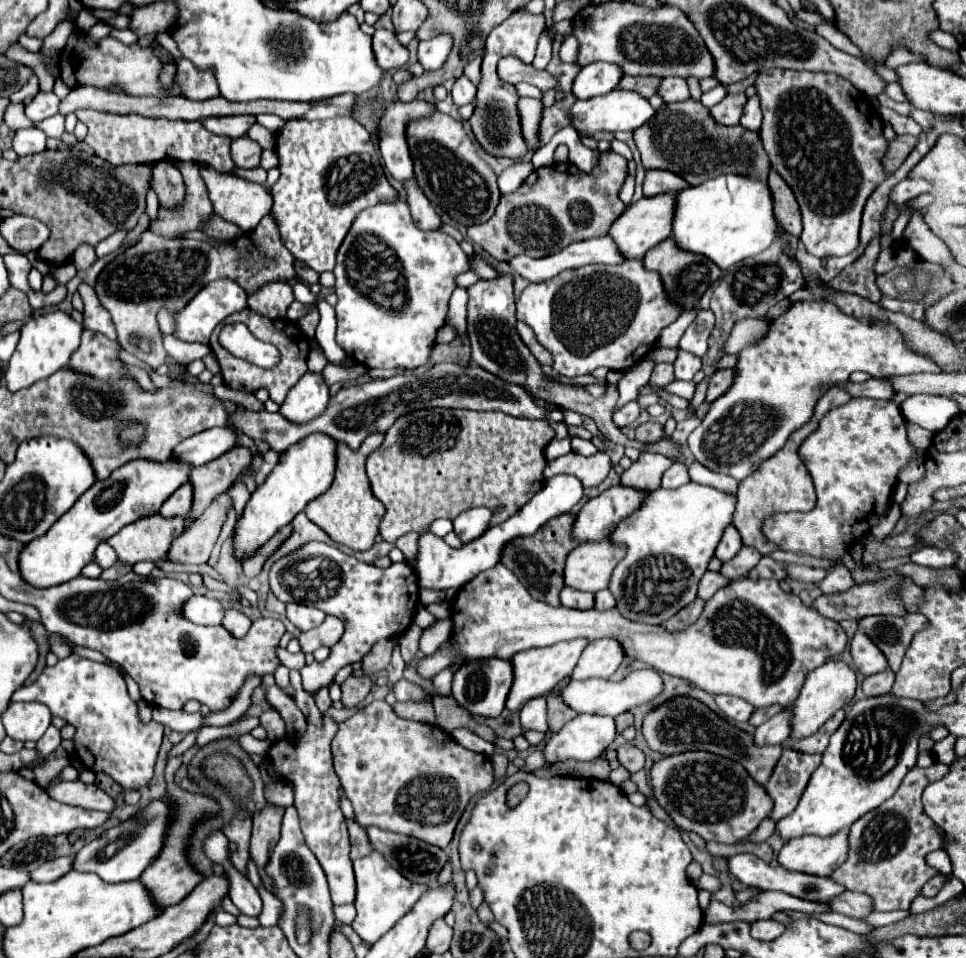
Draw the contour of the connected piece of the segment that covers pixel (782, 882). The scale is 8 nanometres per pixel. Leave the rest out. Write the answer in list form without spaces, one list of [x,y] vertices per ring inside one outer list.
[[[741,853],[741,855],[729,857],[729,871],[731,871],[731,875],[735,875],[741,883],[745,883],[749,887],[755,887],[755,889],[777,889],[777,891],[785,891],[789,895],[795,895],[795,897],[801,897],[801,899],[807,899],[807,901],[829,903],[835,895],[845,891],[843,885],[835,883],[829,877],[815,877],[815,875],[785,871],[781,867],[769,867],[765,861],[761,861],[757,855],[751,855],[751,853]]]

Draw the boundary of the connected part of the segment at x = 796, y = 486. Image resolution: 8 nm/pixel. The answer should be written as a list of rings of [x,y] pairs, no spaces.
[[[833,389],[833,391],[827,391],[825,397],[821,397],[815,405],[815,413],[811,417],[811,421],[805,423],[805,427],[797,429],[789,441],[785,443],[785,447],[781,451],[777,451],[773,457],[769,457],[755,473],[751,473],[747,479],[743,479],[739,483],[739,491],[737,491],[737,509],[733,513],[733,525],[737,527],[737,531],[741,533],[741,539],[743,539],[743,545],[751,545],[755,547],[761,555],[767,555],[771,551],[775,551],[777,547],[773,543],[769,543],[763,535],[761,535],[761,523],[767,515],[771,513],[777,513],[777,511],[809,511],[815,507],[817,503],[817,495],[815,495],[815,489],[813,489],[813,479],[809,477],[809,471],[805,469],[805,465],[801,463],[799,455],[797,455],[797,449],[799,445],[803,443],[805,437],[809,437],[819,421],[833,409],[833,407],[841,407],[845,403],[851,401],[851,395],[847,391],[841,391],[841,389]]]

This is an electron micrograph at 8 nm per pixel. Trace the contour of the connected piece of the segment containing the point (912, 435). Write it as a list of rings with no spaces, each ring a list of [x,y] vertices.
[[[905,419],[905,427],[907,427],[907,435],[909,435],[909,441],[917,447],[917,449],[927,449],[931,445],[931,439],[933,439],[933,433],[921,429],[919,425],[913,425],[911,421]]]

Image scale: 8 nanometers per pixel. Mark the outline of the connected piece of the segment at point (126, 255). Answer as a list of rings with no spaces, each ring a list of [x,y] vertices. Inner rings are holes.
[[[269,213],[253,231],[231,241],[219,239],[217,245],[195,239],[167,239],[149,229],[143,231],[141,239],[117,255],[99,273],[95,283],[95,293],[101,305],[111,313],[117,327],[119,345],[149,367],[157,369],[167,361],[167,353],[161,345],[161,331],[155,321],[161,307],[167,307],[169,311],[181,309],[215,279],[233,279],[247,295],[253,295],[269,283],[295,279],[295,257],[285,249],[275,223],[277,221],[273,221]]]

